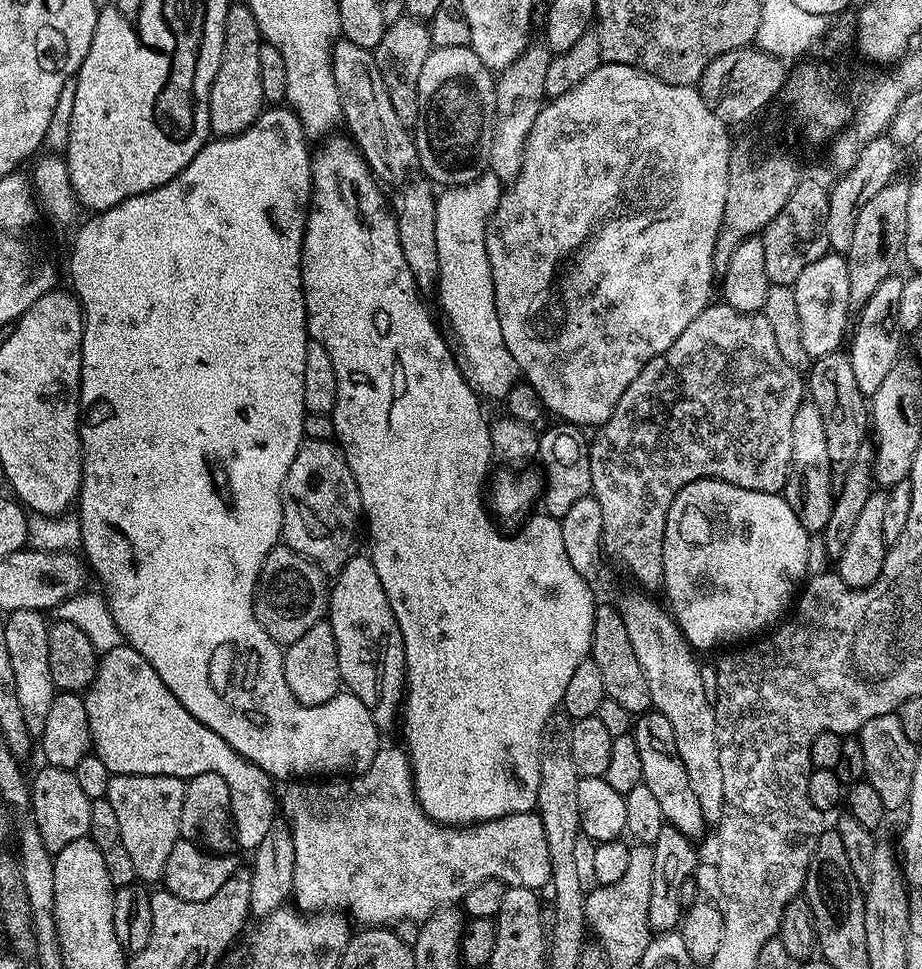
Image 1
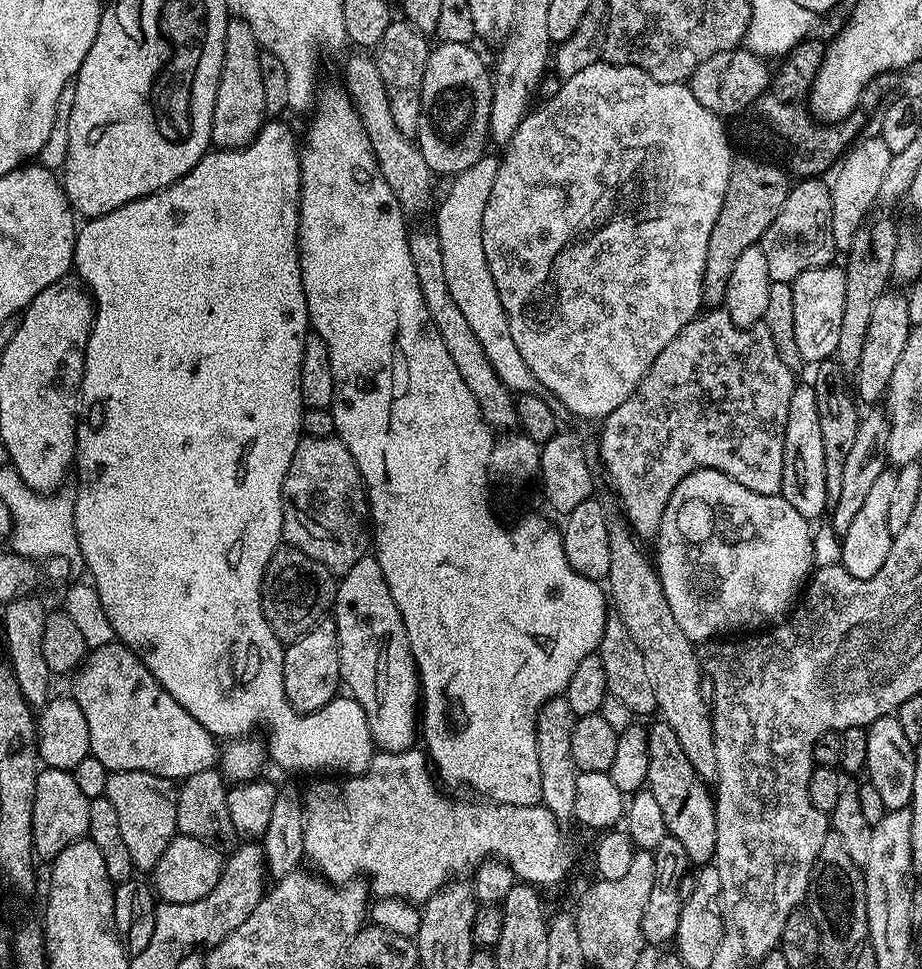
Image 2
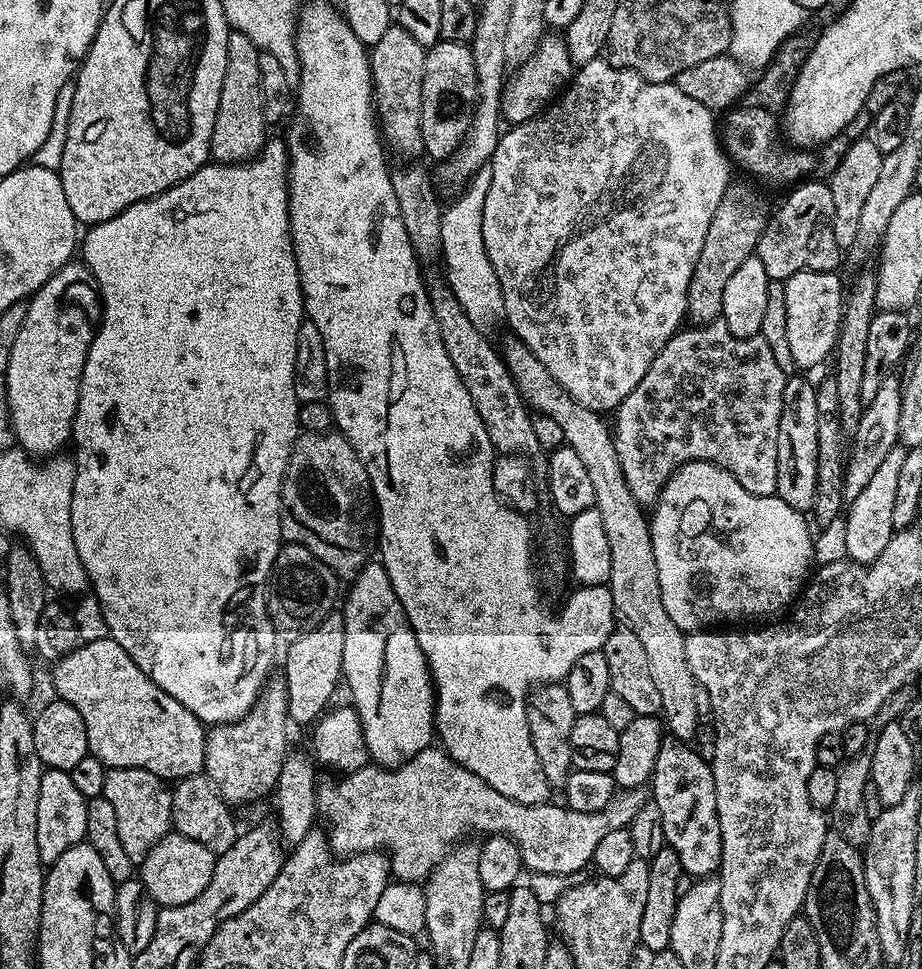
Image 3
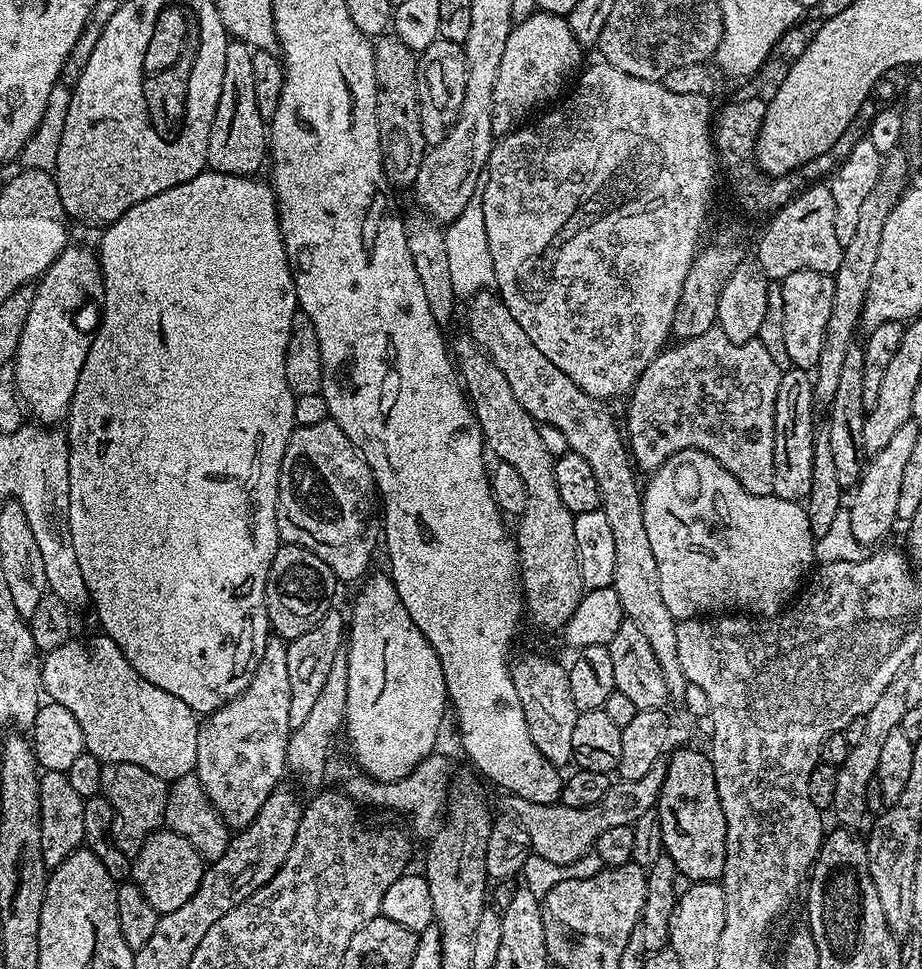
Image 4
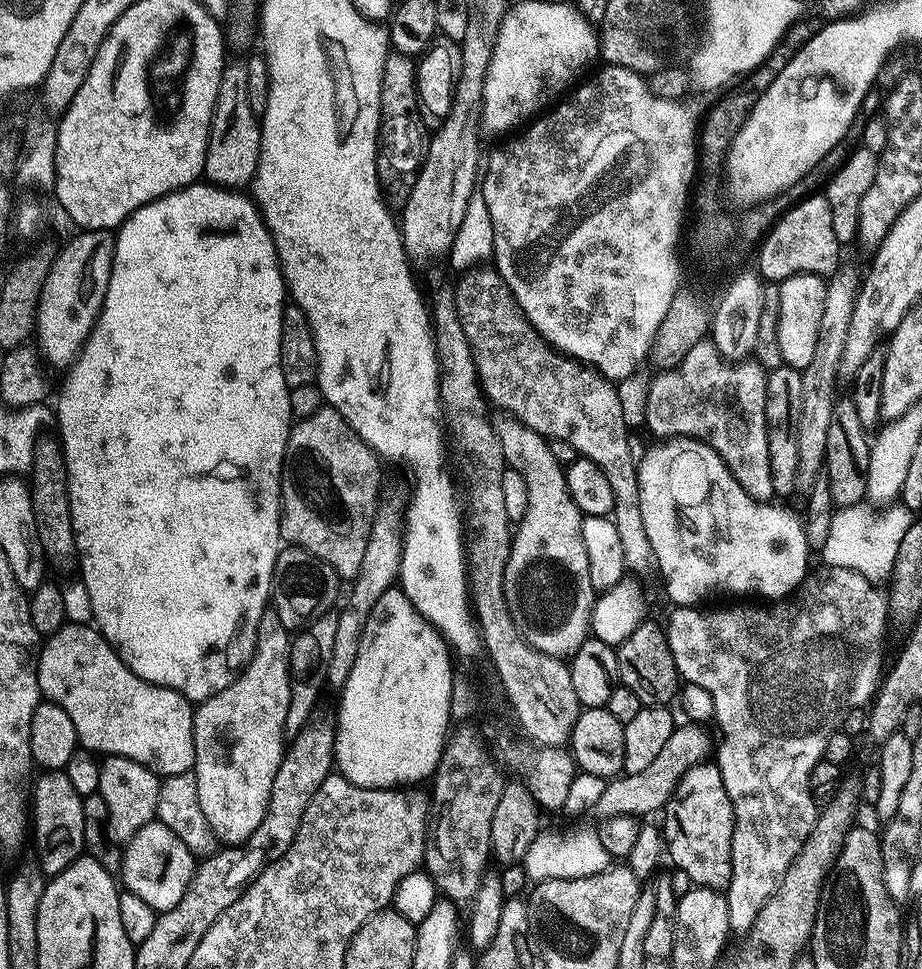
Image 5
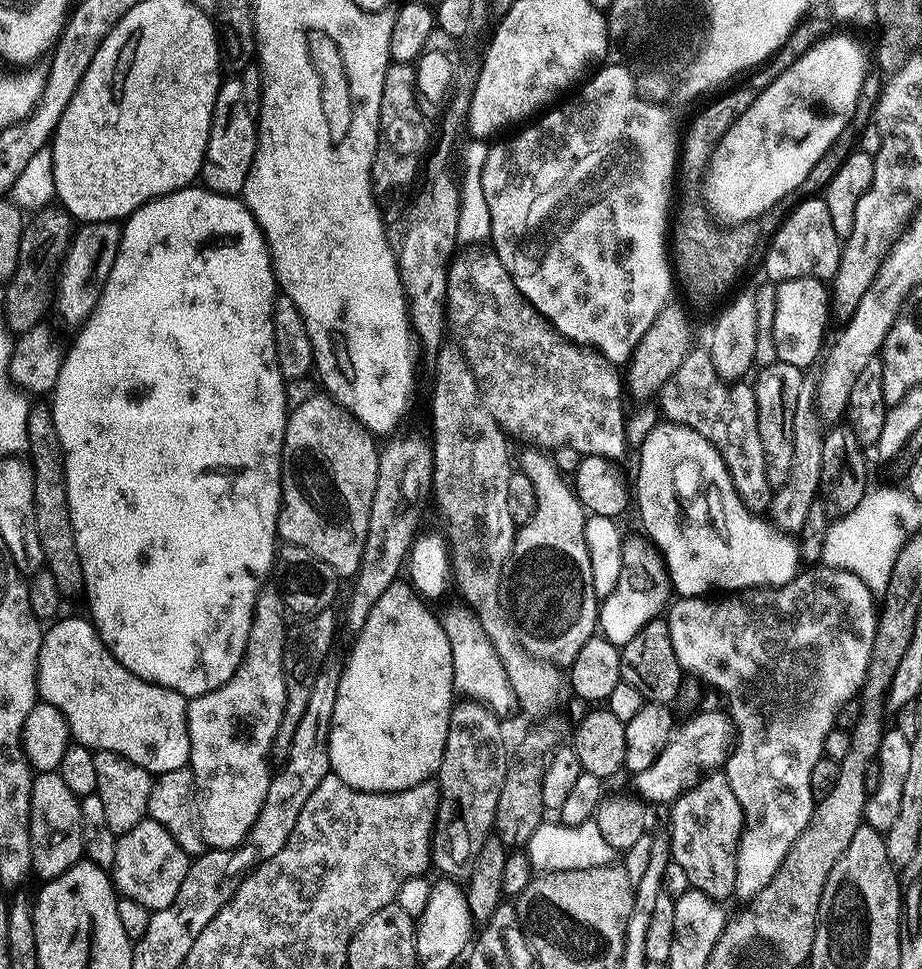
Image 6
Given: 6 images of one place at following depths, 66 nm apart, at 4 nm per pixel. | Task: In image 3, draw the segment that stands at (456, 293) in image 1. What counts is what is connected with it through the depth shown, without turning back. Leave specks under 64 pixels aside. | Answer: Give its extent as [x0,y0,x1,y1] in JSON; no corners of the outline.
[440,167,504,330]

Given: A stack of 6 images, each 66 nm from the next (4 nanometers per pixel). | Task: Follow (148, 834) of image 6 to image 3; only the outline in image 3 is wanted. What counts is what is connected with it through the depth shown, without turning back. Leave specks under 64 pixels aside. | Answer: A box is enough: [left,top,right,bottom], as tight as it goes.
[138,830,217,908]

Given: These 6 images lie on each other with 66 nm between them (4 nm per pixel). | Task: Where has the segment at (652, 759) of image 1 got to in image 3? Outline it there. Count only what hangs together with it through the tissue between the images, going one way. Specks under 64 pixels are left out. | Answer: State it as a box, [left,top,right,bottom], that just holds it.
[650,735,722,878]

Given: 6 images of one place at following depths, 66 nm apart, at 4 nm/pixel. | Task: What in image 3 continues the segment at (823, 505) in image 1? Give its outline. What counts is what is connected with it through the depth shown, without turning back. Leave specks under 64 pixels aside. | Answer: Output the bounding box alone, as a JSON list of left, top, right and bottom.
[776,374,818,513]

